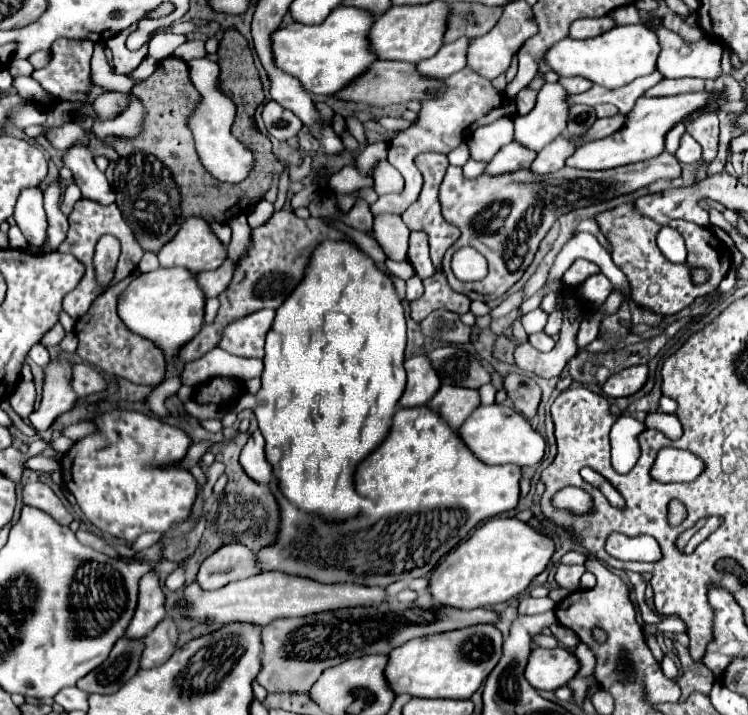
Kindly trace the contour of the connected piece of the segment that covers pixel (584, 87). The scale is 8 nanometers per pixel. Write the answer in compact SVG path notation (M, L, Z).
M581 76L561 78L559 82L561 82L561 86L563 86L569 94L583 94L583 92L587 92L587 90L593 86L591 80L585 80L585 78L581 78Z

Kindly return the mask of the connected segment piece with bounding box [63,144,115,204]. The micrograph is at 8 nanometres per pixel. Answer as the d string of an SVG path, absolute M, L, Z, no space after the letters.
M73 146L67 150L63 158L65 166L71 168L75 184L81 188L83 198L93 200L97 204L113 204L115 192L111 190L111 184L107 182L105 174L99 172L99 168L93 162L93 154L87 146Z

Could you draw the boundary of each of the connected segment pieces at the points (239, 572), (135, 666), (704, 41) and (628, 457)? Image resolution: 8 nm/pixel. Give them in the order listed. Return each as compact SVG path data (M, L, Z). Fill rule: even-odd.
M227 544L221 552L215 552L201 564L197 582L201 590L217 590L233 580L261 574L261 568L257 566L257 558L249 552L249 548L241 548L241 544Z
M125 636L119 638L109 658L101 666L91 670L87 676L83 676L77 682L77 688L81 688L87 694L117 692L139 670L139 660L141 660L143 650L145 650L143 640L131 640Z
M637 10L639 12L639 18L645 22L645 24L653 24L653 30L655 34L659 36L661 40L661 56L657 60L657 70L665 76L665 78L685 78L685 76L691 76L691 78L703 78L703 80L715 80L721 76L721 56L723 56L723 48L717 40L713 38L701 38L697 42L685 42L679 34L667 30L665 26L655 26L653 22L653 14L651 12L645 12L645 10Z
M619 416L611 428L611 462L619 474L627 474L641 456L639 434L645 430L645 424L631 418Z

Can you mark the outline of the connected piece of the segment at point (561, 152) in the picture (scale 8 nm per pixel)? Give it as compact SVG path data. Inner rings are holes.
M557 136L551 144L547 144L539 154L537 160L531 164L533 172L541 172L541 174L549 174L549 172L557 172L565 166L565 160L575 152L577 144L573 140L567 140L565 136Z

